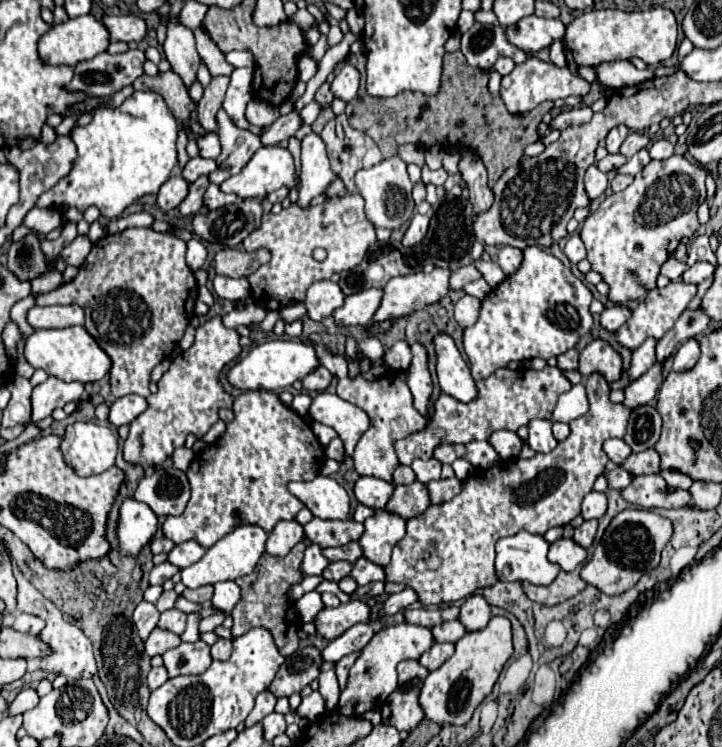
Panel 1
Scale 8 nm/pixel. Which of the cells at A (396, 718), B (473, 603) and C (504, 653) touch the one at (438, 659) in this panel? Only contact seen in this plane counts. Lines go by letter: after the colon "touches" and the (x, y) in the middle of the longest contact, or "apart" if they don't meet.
A: touches (422, 665)
B: apart
C: touches (445, 660)

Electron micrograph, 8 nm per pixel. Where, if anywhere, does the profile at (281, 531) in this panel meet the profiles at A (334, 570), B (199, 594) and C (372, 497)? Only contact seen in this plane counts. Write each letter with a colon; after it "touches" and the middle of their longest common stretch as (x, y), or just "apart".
A: apart
B: apart
C: apart

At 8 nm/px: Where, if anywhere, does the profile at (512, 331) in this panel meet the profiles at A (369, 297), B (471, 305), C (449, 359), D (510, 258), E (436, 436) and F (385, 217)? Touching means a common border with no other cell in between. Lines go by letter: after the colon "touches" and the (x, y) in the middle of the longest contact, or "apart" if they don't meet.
A: apart
B: touches (477, 316)
C: touches (471, 372)
D: touches (519, 266)
E: touches (492, 373)
F: apart

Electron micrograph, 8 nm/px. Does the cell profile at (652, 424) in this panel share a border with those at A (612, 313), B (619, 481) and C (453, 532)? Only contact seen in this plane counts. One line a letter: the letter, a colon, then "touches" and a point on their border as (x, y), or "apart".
A: apart
B: apart
C: touches (626, 425)

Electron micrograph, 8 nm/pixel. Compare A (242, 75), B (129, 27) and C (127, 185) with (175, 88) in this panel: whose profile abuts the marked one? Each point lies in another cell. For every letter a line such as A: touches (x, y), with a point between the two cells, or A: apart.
A: apart
B: apart
C: touches (163, 101)

